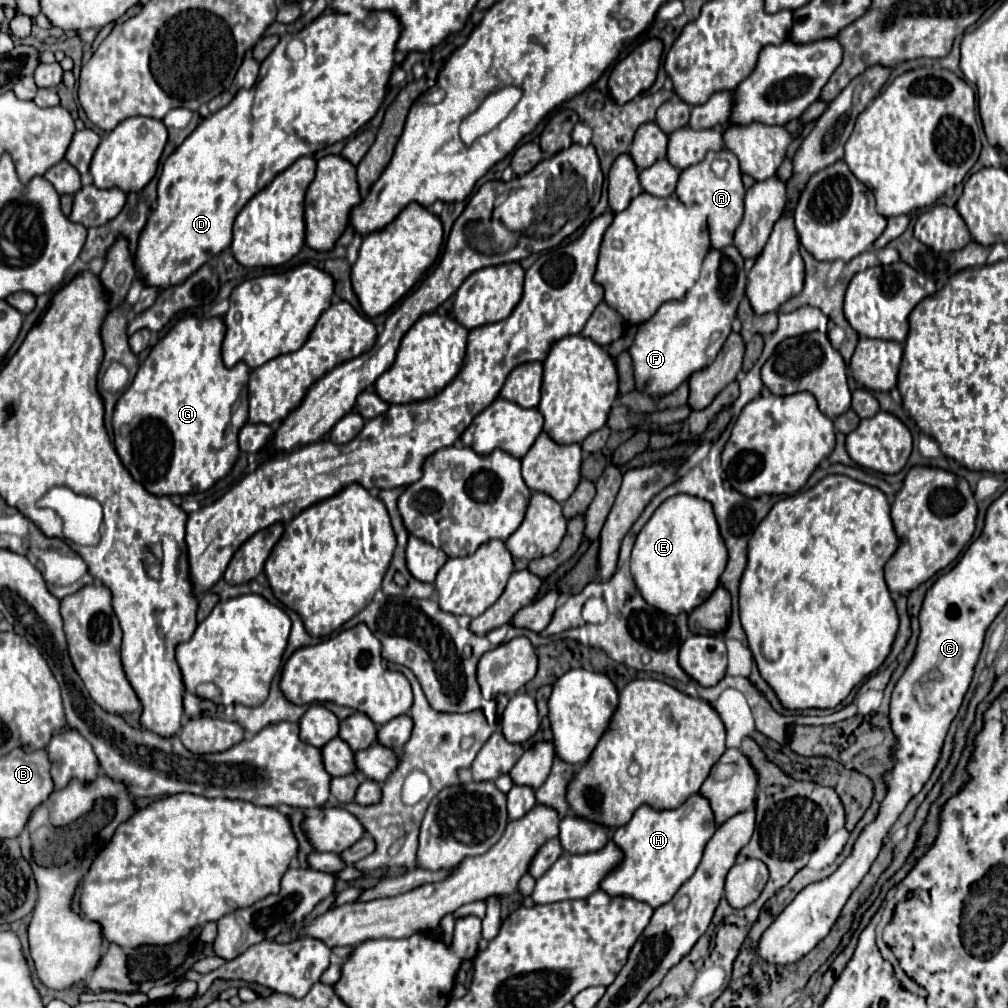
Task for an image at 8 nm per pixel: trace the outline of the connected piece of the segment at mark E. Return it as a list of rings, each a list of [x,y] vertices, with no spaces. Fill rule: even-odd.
[[[677,494],[665,500],[639,532],[631,552],[631,574],[641,596],[661,612],[679,614],[701,606],[719,586],[727,548],[707,500]]]

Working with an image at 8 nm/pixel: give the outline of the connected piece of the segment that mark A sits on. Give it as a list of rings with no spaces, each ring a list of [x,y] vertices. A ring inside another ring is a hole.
[[[729,150],[709,152],[709,156],[701,164],[685,168],[679,176],[675,194],[683,204],[695,206],[697,212],[705,216],[705,224],[709,224],[711,234],[711,248],[725,248],[733,244],[733,234],[743,220],[743,198],[745,198],[739,160],[737,156],[733,156],[733,152]],[[711,160],[714,160],[712,166]],[[711,168],[715,174],[711,172]]]

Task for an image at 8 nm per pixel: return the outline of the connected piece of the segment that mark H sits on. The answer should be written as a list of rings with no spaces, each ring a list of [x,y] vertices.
[[[699,794],[687,798],[677,810],[657,812],[651,806],[637,808],[633,818],[611,834],[611,840],[623,852],[623,860],[601,880],[599,888],[609,896],[633,898],[651,908],[667,904],[697,870],[713,830],[713,812],[709,802]]]

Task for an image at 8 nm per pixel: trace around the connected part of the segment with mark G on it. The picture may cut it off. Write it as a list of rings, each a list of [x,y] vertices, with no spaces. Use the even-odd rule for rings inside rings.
[[[187,316],[179,320],[169,334],[153,346],[131,386],[117,400],[113,412],[115,450],[133,480],[155,496],[205,492],[217,480],[225,478],[239,458],[237,432],[247,424],[249,368],[245,364],[225,368],[221,360],[223,336],[225,324],[221,318]]]

